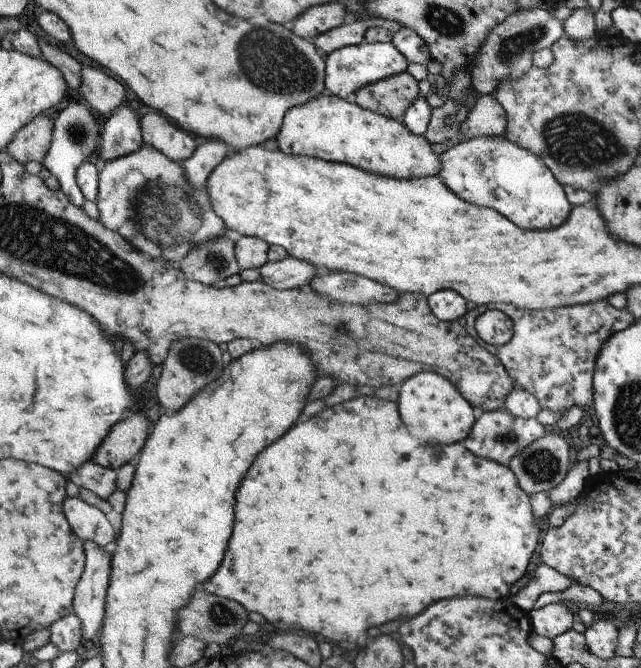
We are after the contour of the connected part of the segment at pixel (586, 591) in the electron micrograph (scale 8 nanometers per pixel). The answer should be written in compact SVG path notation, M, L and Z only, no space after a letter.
M574 583L566 590L560 592L544 592L538 596L538 600L533 603L532 608L541 608L551 603L567 603L570 604L573 601L579 601L586 603L586 606L593 609L598 609L603 605L604 598L600 592L596 592L594 588L590 586L581 586L579 583Z

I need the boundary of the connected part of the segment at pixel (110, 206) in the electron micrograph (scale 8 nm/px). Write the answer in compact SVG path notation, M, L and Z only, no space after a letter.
M144 146L132 154L105 162L102 170L99 171L99 194L98 200L95 201L99 210L98 219L104 223L105 227L121 234L133 247L136 248L136 250L145 252L154 259L167 259L174 265L176 262L179 262L180 259L186 257L192 249L195 249L195 246L203 245L204 241L214 241L216 237L223 237L223 234L228 231L228 228L226 228L225 222L216 214L216 210L210 201L210 194L208 194L207 187L204 186L200 190L193 187L191 183L187 181L186 172L184 172L183 168L184 166L182 166L182 163L175 163L160 151L157 151L156 149L151 151L150 149L146 149Z

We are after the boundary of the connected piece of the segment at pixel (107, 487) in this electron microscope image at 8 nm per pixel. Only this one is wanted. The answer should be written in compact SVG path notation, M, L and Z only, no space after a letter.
M94 460L80 465L79 469L69 474L69 480L79 488L87 488L106 500L117 490L117 471L104 468Z

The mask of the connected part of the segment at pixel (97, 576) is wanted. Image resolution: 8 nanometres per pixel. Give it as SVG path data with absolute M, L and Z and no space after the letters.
M88 541L84 545L86 550L86 568L82 574L78 589L75 590L75 611L76 616L81 622L81 633L84 641L94 640L94 636L100 632L102 628L102 620L104 620L104 598L106 596L106 588L110 582L110 553L106 552L104 547L96 544L94 541Z

